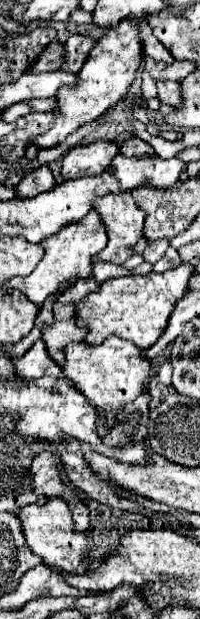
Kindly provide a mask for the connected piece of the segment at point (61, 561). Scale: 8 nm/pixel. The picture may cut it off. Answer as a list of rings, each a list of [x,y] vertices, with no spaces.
[[[46,499],[44,505],[26,505],[16,511],[16,517],[20,519],[22,533],[26,539],[26,545],[32,553],[42,557],[42,561],[48,567],[56,567],[66,573],[78,573],[82,575],[88,567],[84,561],[84,553],[88,551],[88,533],[74,533],[72,531],[72,517],[70,509],[62,499]]]

